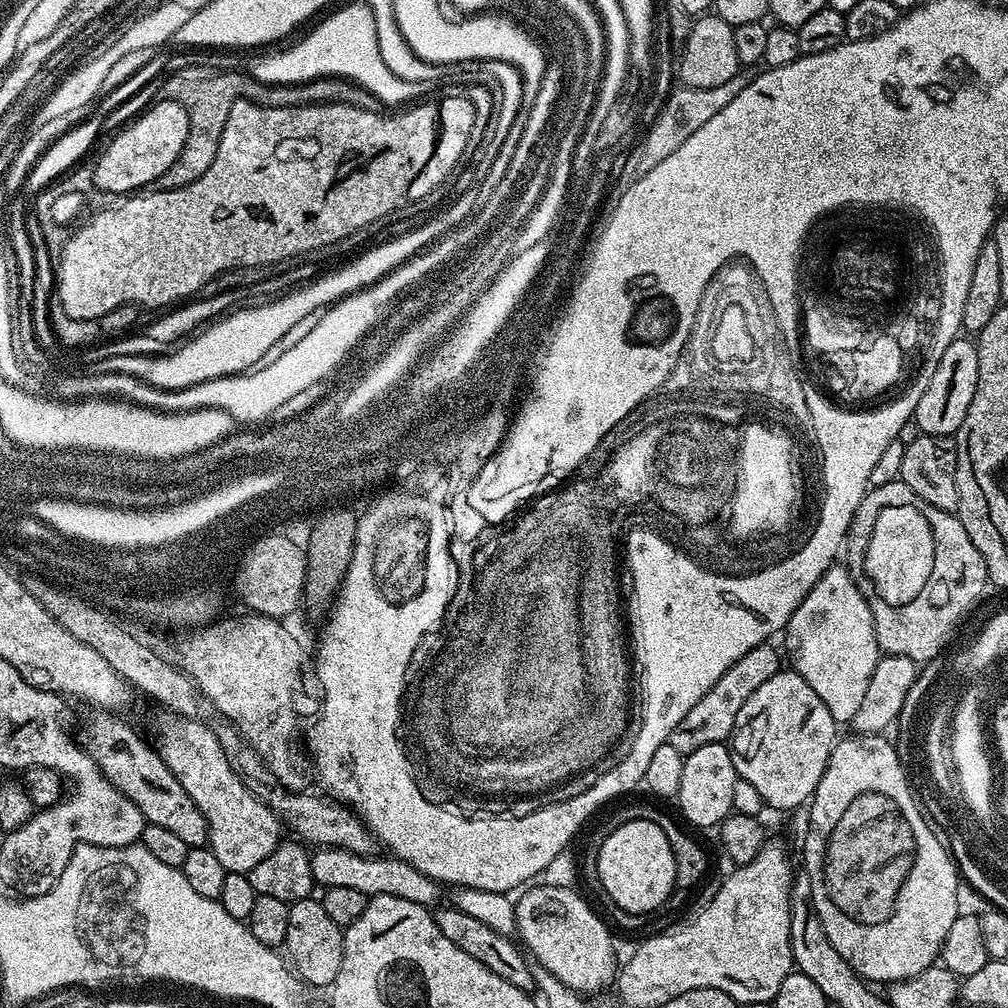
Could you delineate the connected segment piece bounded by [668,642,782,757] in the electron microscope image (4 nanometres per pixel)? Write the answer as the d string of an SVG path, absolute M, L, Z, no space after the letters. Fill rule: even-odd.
M765 642L754 646L754 650L746 650L746 654L742 654L742 658L738 658L738 662L734 662L730 670L726 670L726 674L722 674L722 678L718 678L718 682L714 682L714 686L710 686L702 698L698 698L698 702L694 702L686 718L682 718L682 722L678 722L670 734L668 743L674 746L674 750L686 757L702 746L722 744L731 737L734 722L738 722L738 710L746 706L746 698L750 698L750 694L754 694L762 682L774 678L774 674L781 671L780 656L772 646Z

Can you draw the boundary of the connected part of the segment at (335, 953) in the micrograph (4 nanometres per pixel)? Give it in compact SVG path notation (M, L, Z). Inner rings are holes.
M319 899L293 900L289 903L290 927L286 929L287 959L292 959L291 967L295 975L305 985L313 984L316 988L331 989L338 978L338 970L342 970L342 950L344 949L344 929L339 928L321 906Z

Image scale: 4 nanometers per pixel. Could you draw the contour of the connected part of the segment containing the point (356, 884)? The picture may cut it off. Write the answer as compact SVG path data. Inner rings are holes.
M317 847L311 853L311 857L312 878L321 889L347 886L354 890L362 890L362 894L369 898L390 894L394 898L406 898L406 902L425 906L436 906L441 903L440 891L442 888L437 881L422 874L413 864L407 864L404 860L399 860L398 857L391 854L362 856L350 854L350 850L341 848Z

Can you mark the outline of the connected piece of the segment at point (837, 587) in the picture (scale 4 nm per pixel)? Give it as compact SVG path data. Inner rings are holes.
M833 566L818 578L818 582L806 594L804 601L794 610L788 619L788 627L782 639L786 647L792 651L791 667L826 702L826 710L838 722L851 722L854 714L858 714L858 706L866 695L866 686L870 686L870 674L874 674L874 666L881 658L880 647L876 641L876 623L870 614L868 599L860 591L859 583L854 579L853 573L847 567Z

